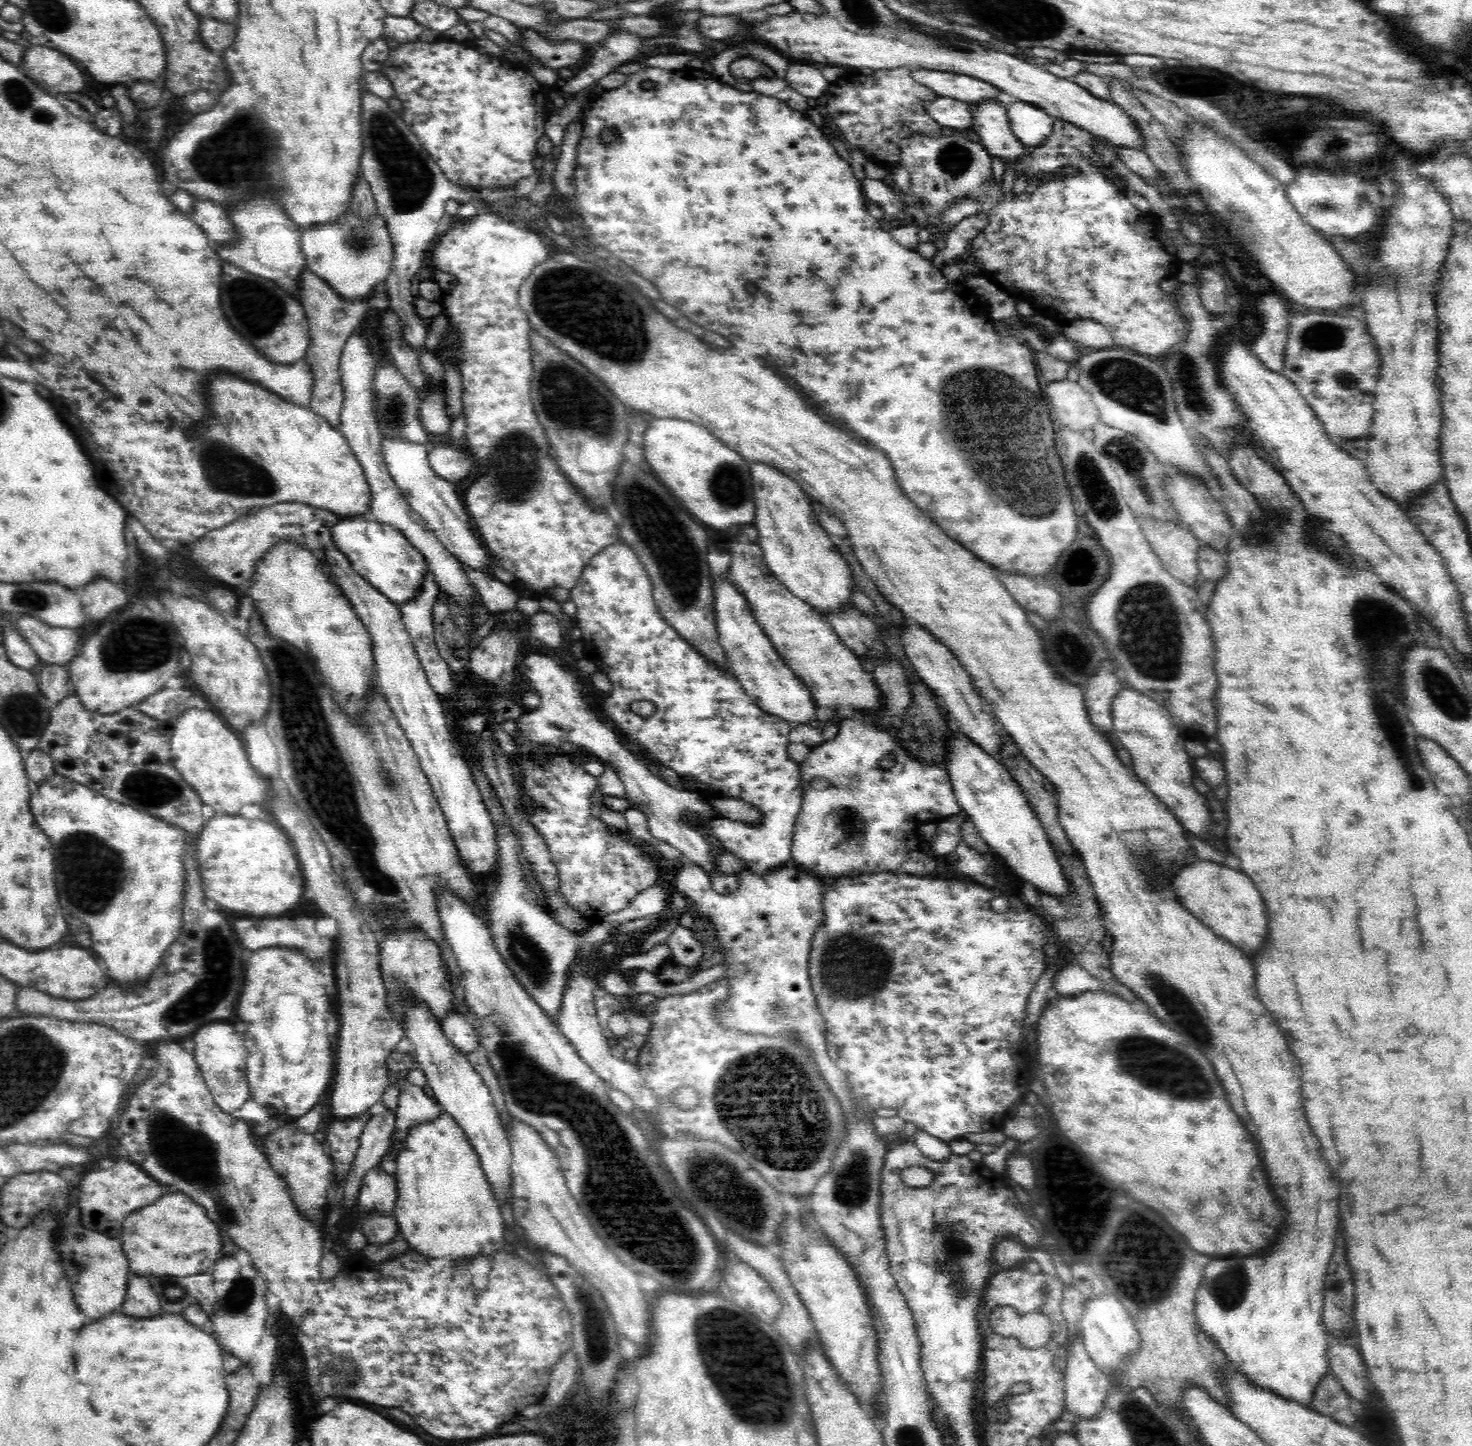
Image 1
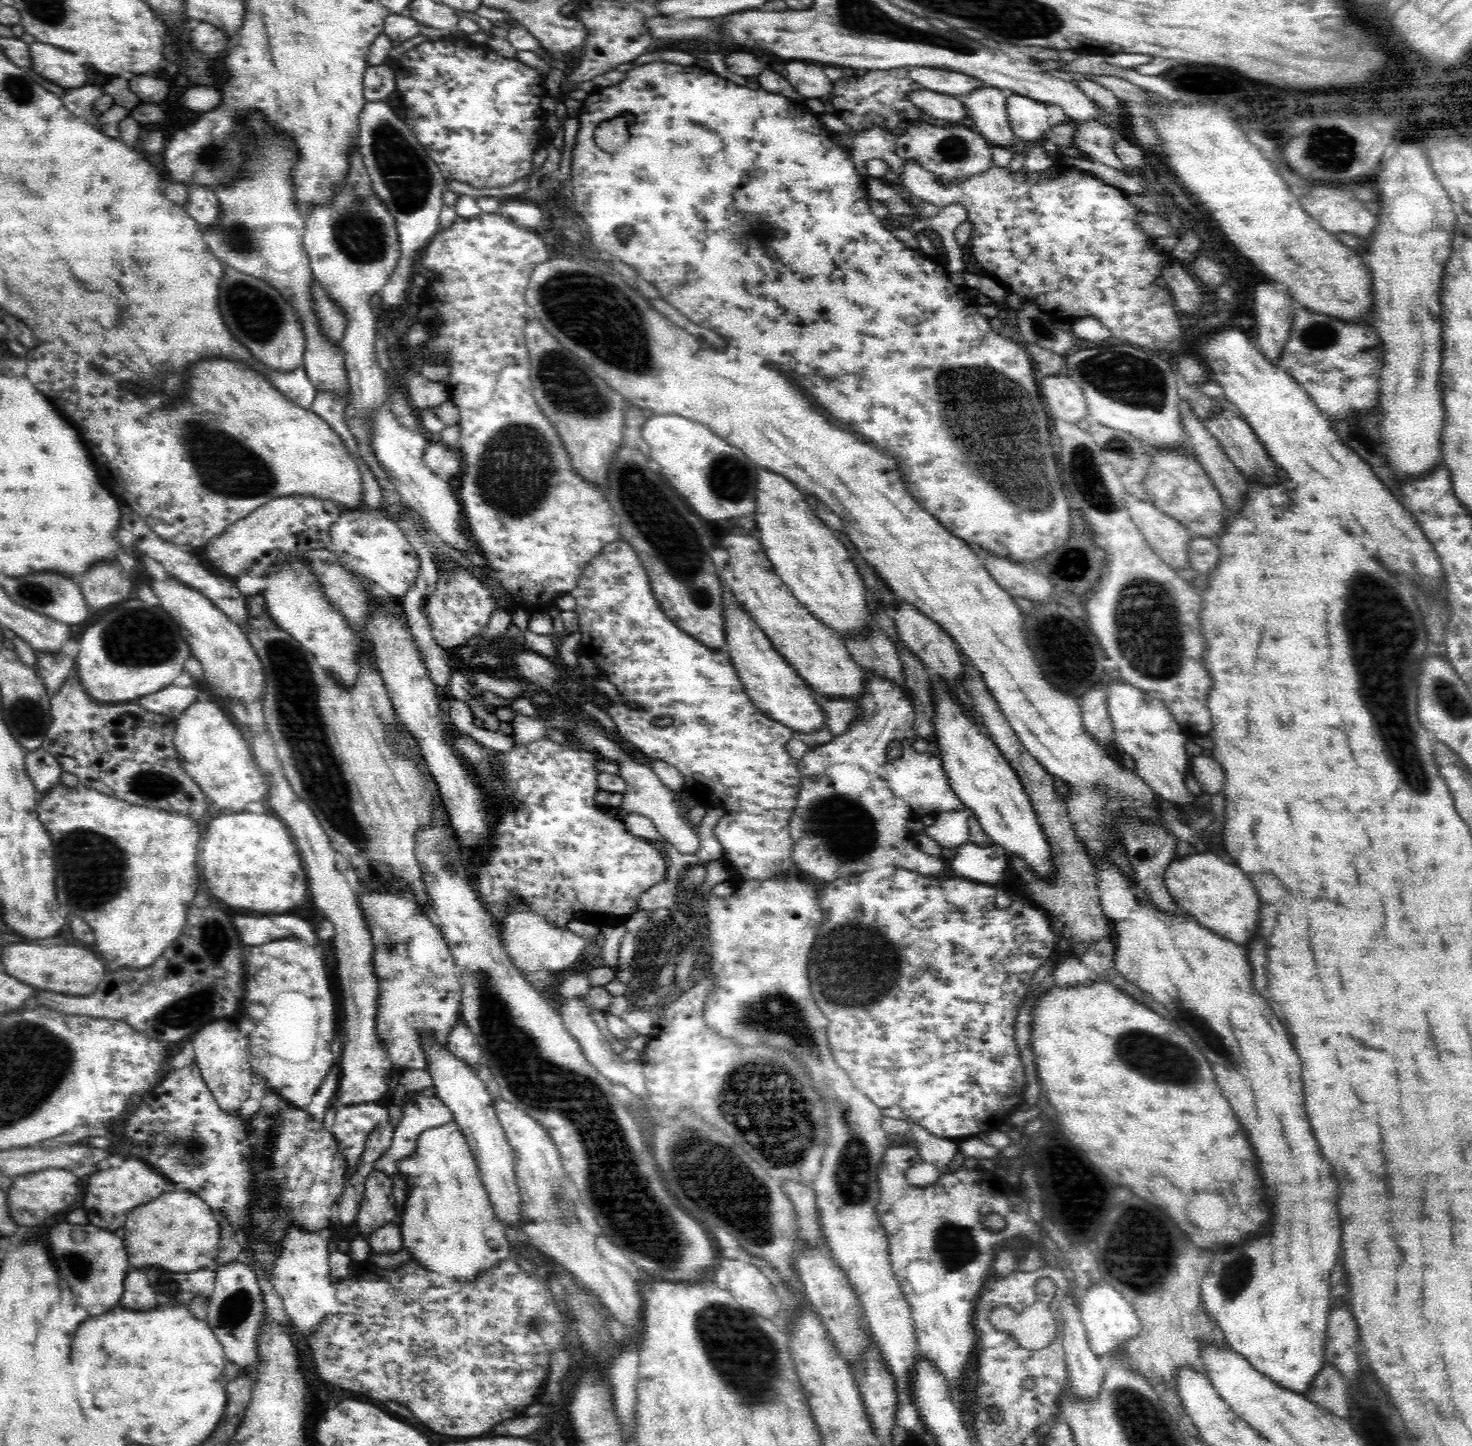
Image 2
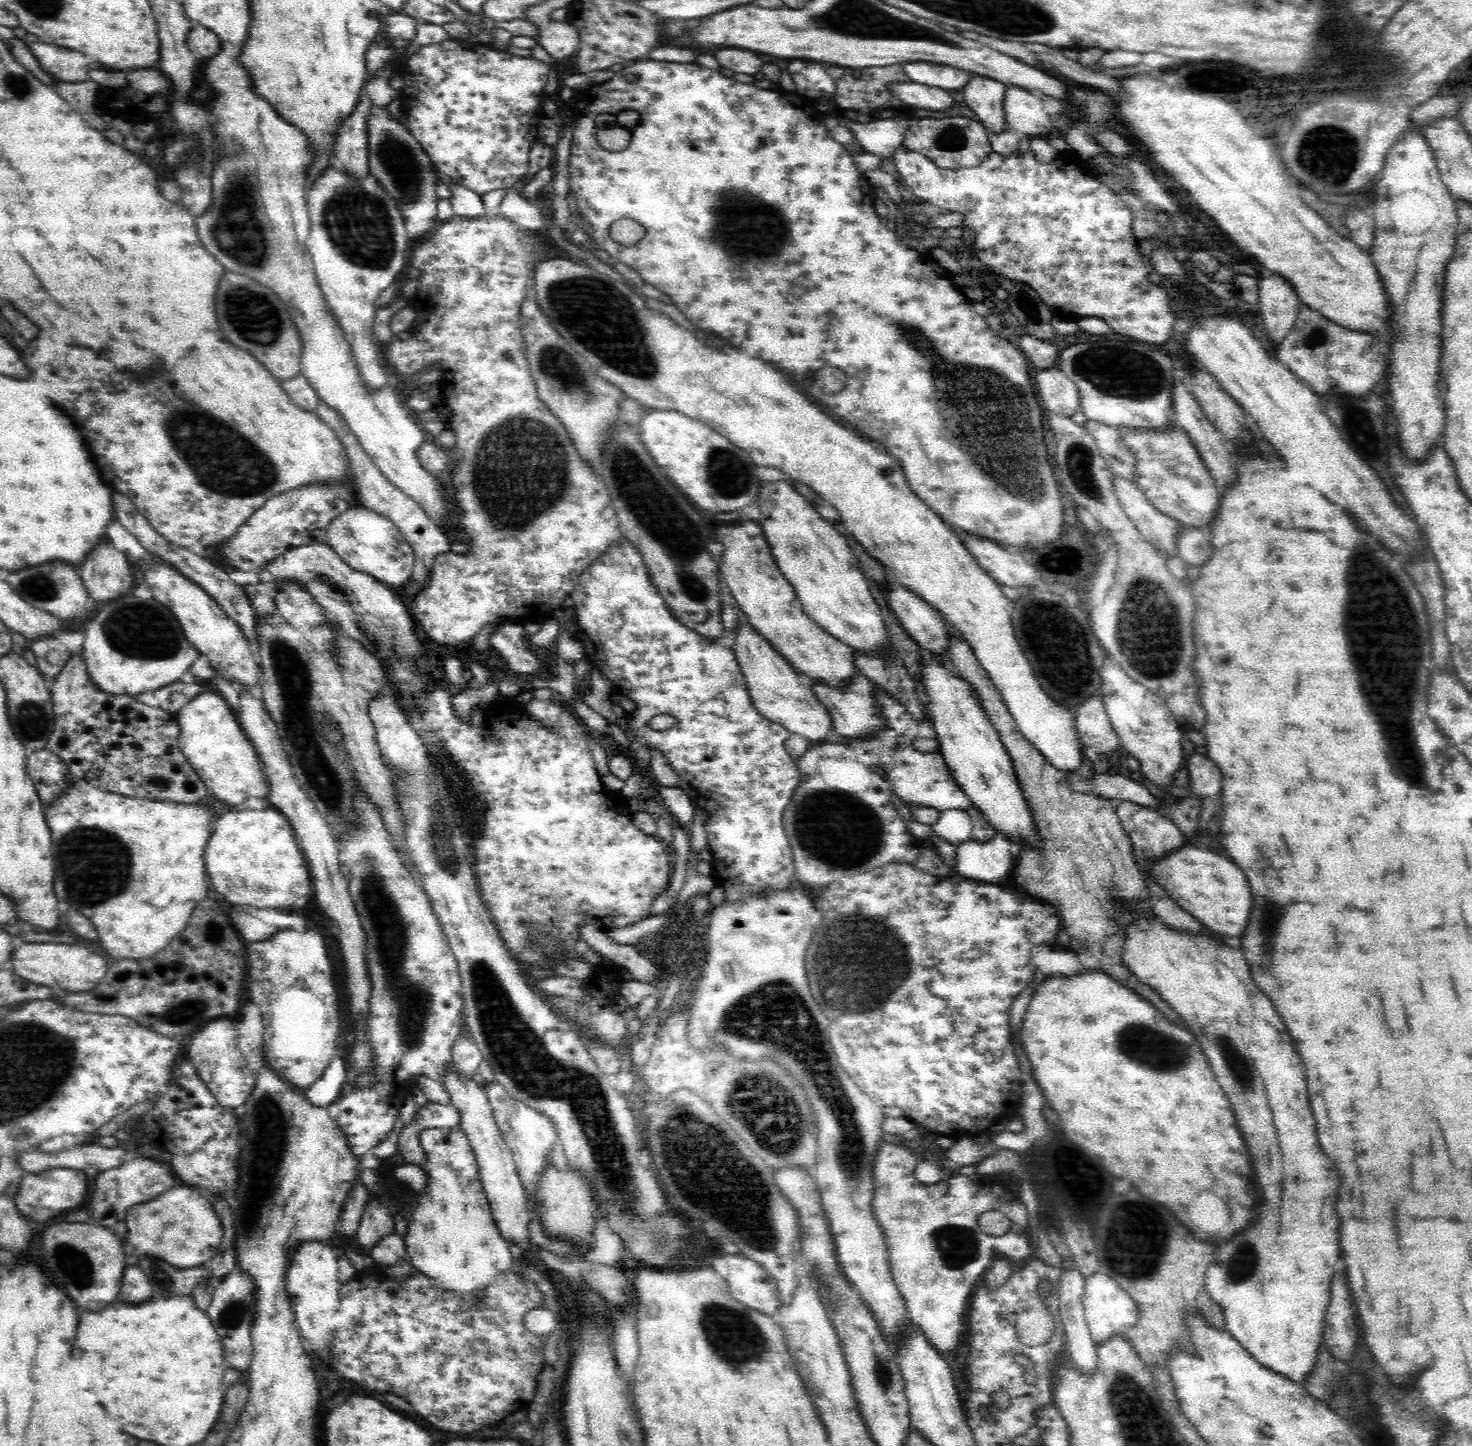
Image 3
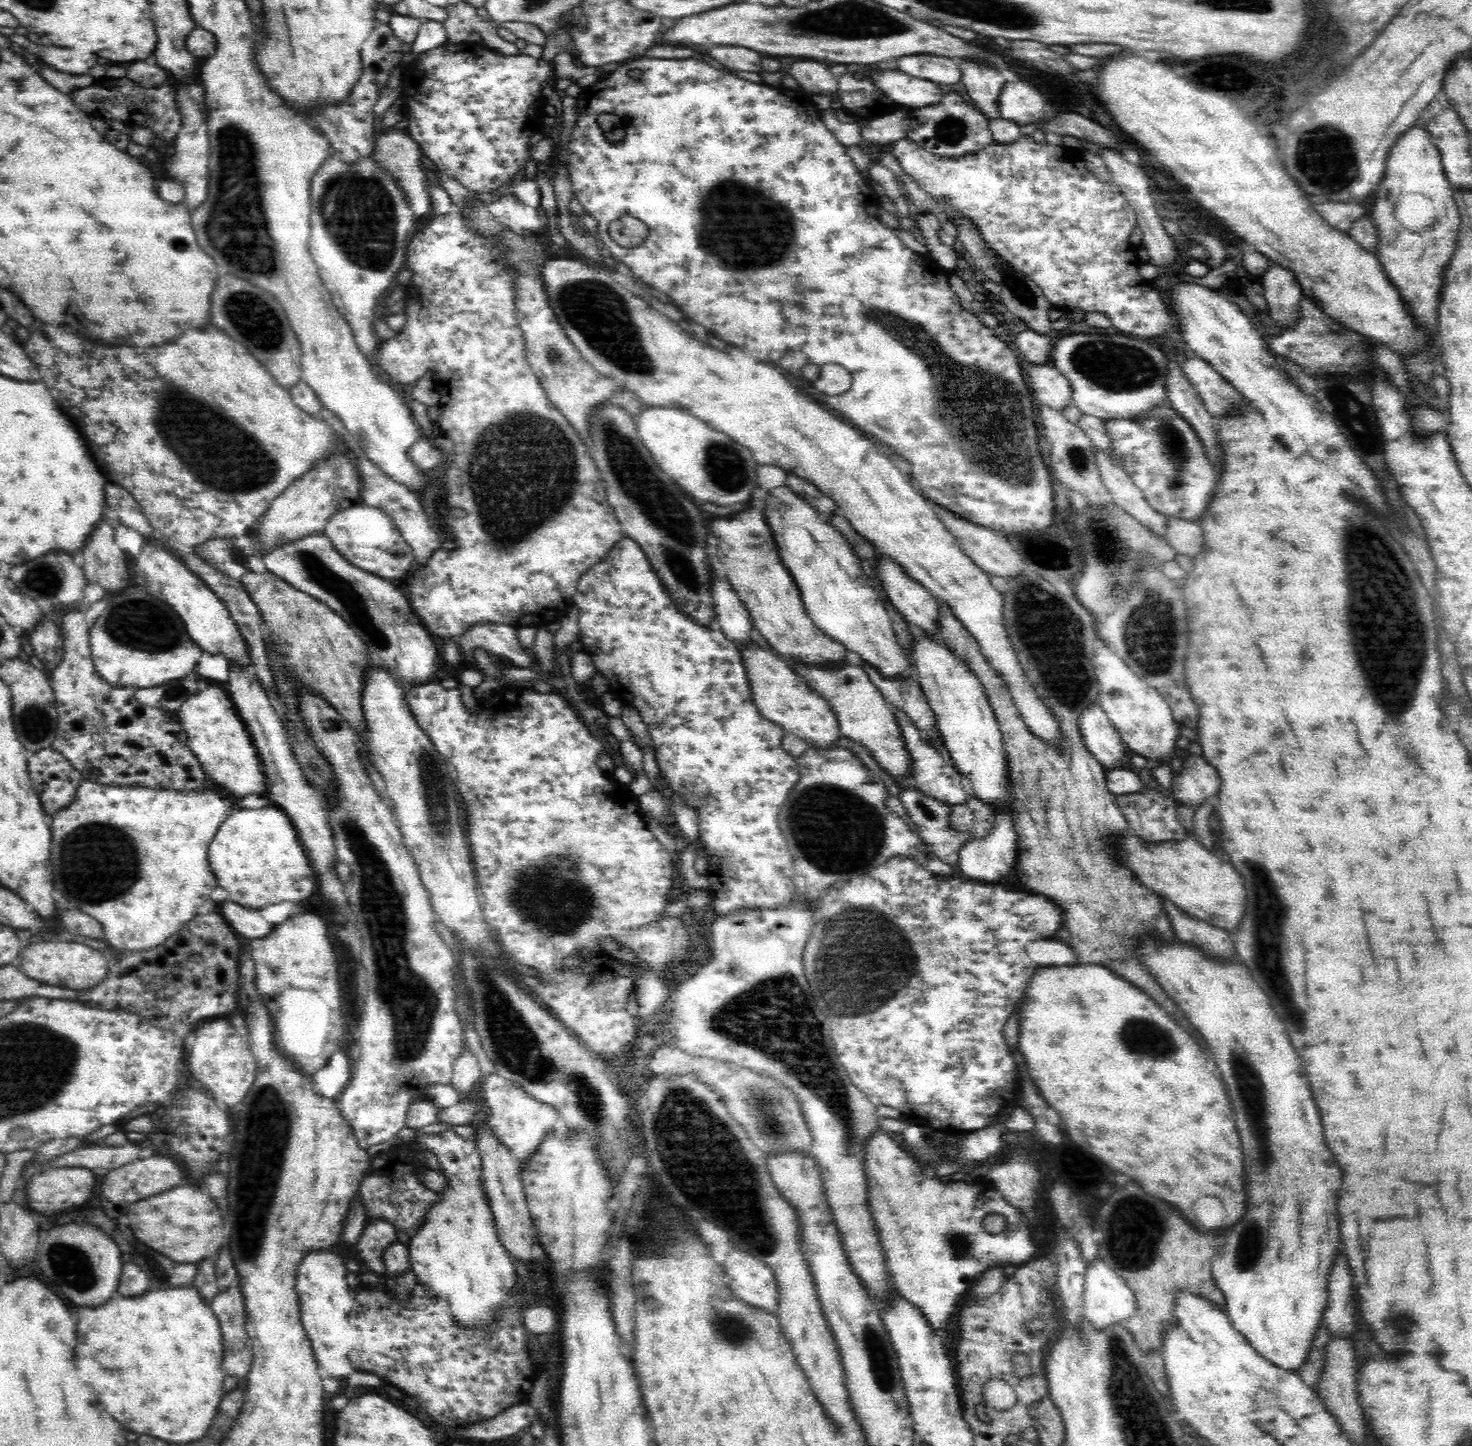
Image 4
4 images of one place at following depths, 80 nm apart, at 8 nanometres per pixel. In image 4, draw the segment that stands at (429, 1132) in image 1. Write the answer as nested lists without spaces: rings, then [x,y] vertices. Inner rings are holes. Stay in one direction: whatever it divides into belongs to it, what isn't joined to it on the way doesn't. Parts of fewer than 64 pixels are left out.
[[[456,1131],[444,1134],[418,1133],[418,1143],[434,1154],[444,1168],[450,1190],[440,1194],[437,1202],[425,1212],[418,1234],[410,1240],[410,1266],[417,1282],[431,1287],[446,1304],[446,1313],[459,1326],[486,1326],[492,1323],[504,1290],[514,1290],[516,1271],[510,1255],[497,1235],[494,1215],[482,1181],[480,1151],[476,1142],[458,1136]]]

